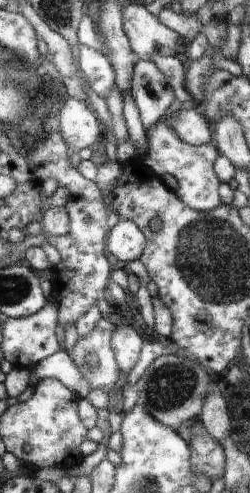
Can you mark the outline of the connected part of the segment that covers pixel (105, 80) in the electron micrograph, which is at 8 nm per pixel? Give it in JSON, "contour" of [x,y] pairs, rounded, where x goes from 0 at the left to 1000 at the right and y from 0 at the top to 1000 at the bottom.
{"contour":[[[336,91],[312,97],[308,122],[364,185],[396,197],[428,197],[464,160],[440,124],[404,105]]]}

